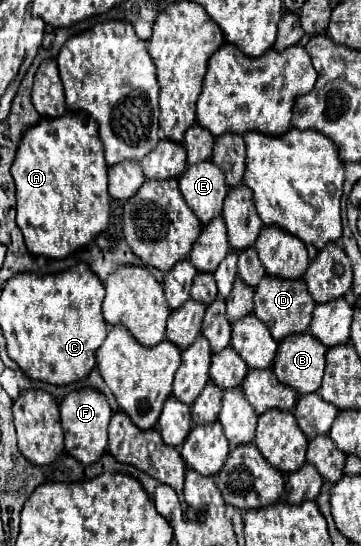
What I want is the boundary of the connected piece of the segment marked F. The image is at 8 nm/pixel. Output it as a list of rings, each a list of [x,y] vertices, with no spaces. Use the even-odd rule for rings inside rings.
[[[96,389],[72,391],[70,395],[66,395],[62,399],[60,415],[62,415],[66,453],[84,465],[96,463],[106,453],[106,445],[108,445],[108,423],[112,417],[112,409],[110,409],[106,397]]]

